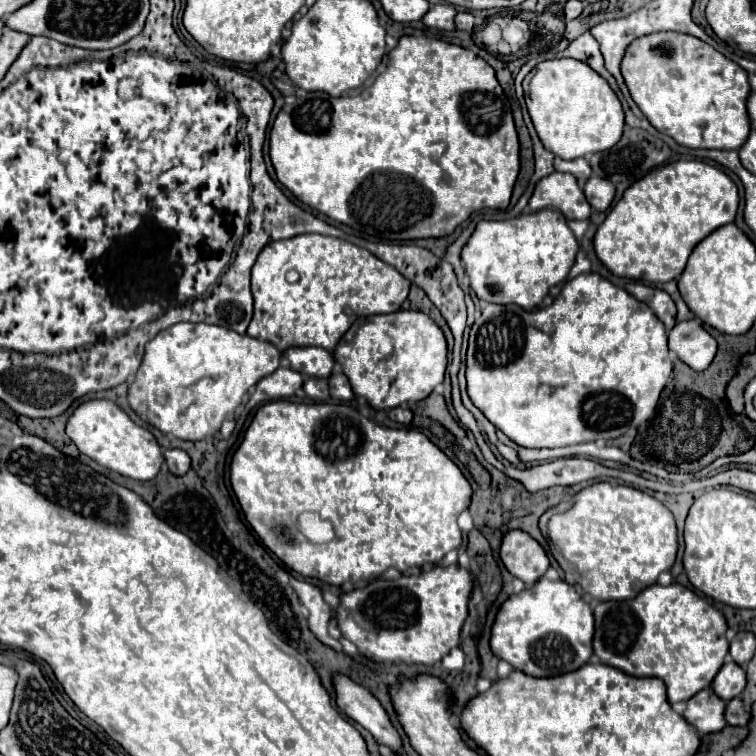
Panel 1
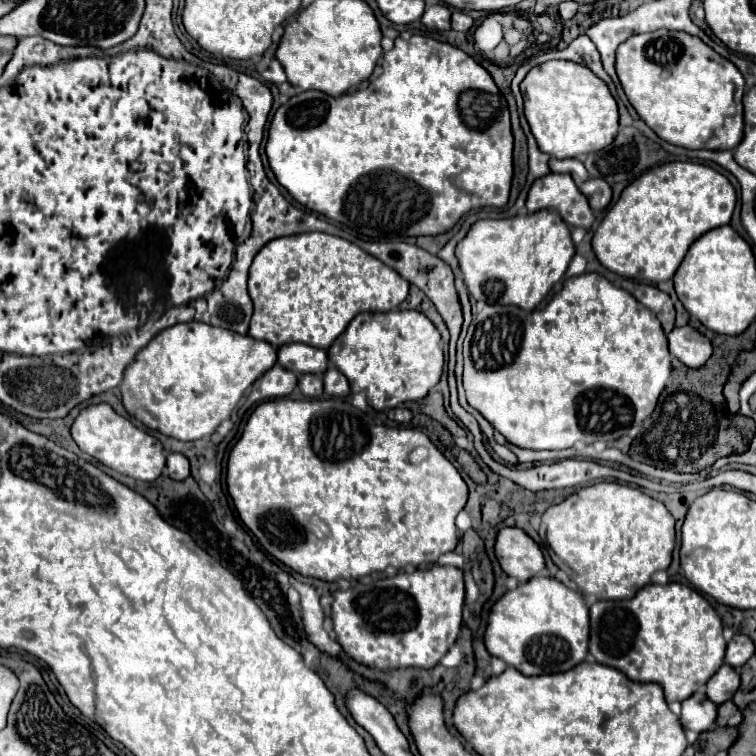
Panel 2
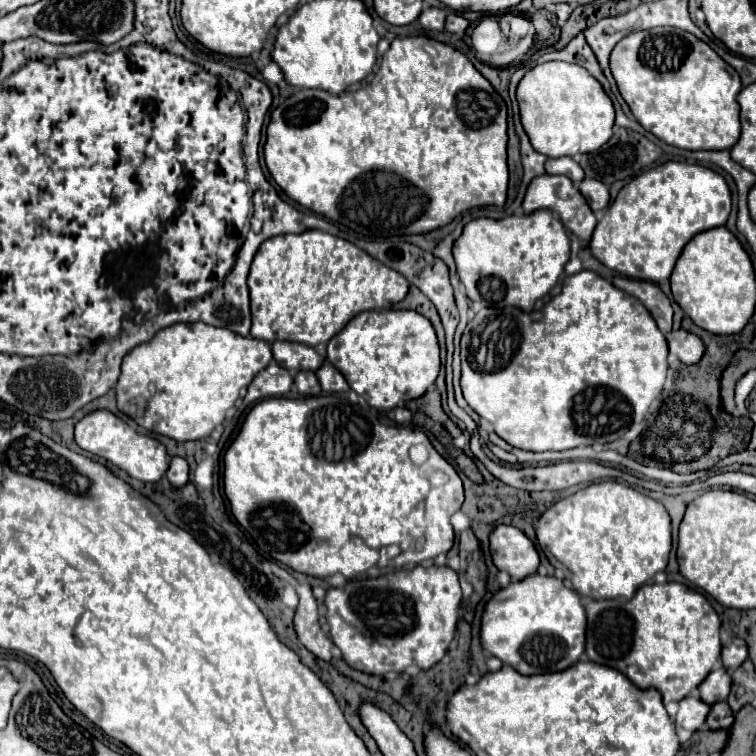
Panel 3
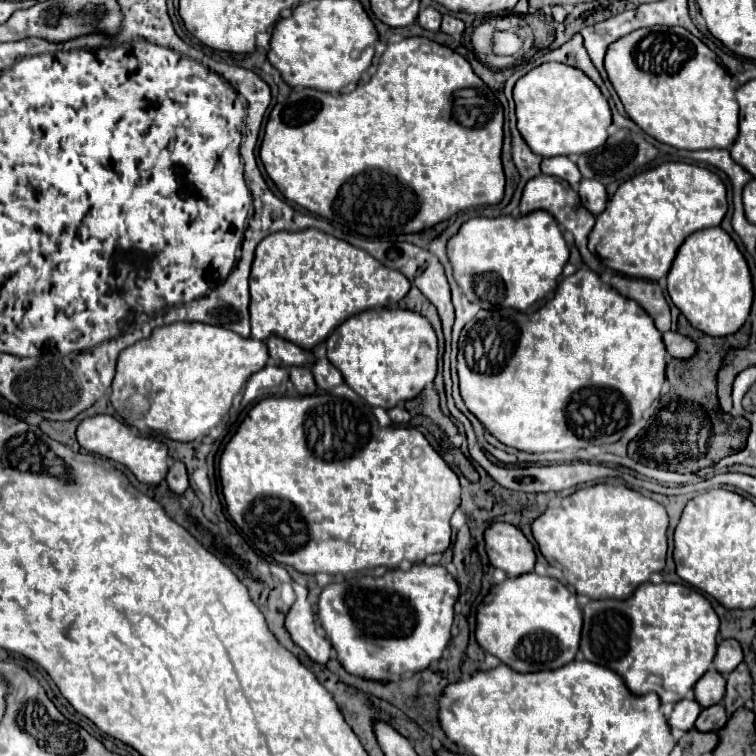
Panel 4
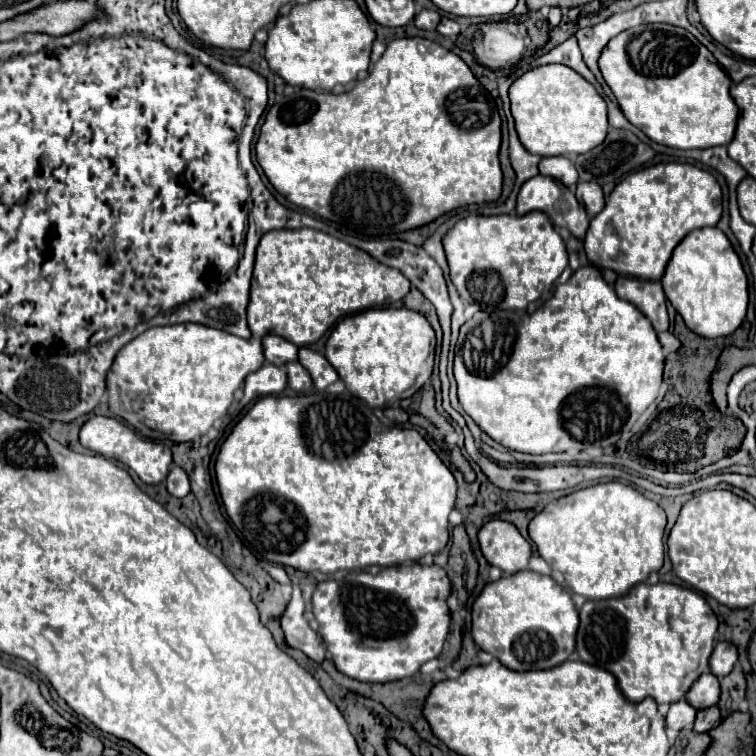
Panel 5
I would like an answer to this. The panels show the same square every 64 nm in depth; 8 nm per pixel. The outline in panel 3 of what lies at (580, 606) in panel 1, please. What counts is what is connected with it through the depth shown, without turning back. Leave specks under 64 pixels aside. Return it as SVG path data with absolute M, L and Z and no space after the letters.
M530 574L524 580L514 580L506 588L500 588L484 606L480 622L480 644L492 656L500 658L504 664L512 666L520 674L544 674L560 672L572 666L584 652L584 630L586 614L580 604L580 594L566 588L562 580L554 576Z

